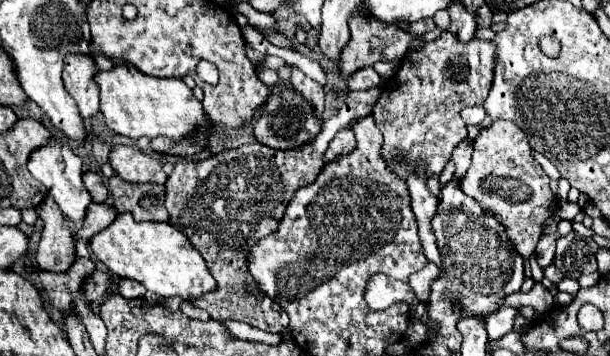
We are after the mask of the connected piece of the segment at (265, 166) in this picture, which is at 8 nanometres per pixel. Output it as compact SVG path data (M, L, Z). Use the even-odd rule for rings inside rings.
M373 88L367 92L349 92L339 114L327 118L323 122L323 130L315 138L315 142L311 142L303 148L283 152L283 150L271 150L259 142L251 142L251 144L243 144L233 150L223 150L223 152L213 154L205 160L179 160L175 164L171 176L165 182L165 188L167 188L165 208L169 210L169 222L189 238L189 242L195 246L195 250L199 250L199 254L205 258L207 268L211 270L211 274L217 282L215 292L205 294L203 298L195 298L193 304L197 308L205 308L213 320L227 320L227 318L241 320L241 322L247 322L259 330L267 330L267 332L275 332L275 334L279 334L287 328L287 314L279 308L279 304L275 304L275 302L271 302L271 298L255 292L253 278L245 270L245 252L247 250L243 246L277 230L277 226L279 226L277 218L281 218L285 214L285 206L291 200L291 196L295 194L295 190L315 182L317 174L321 172L323 152L327 150L329 142L335 138L335 134L341 128L347 128L351 124L351 120L371 114L379 94L381 94L379 88Z

